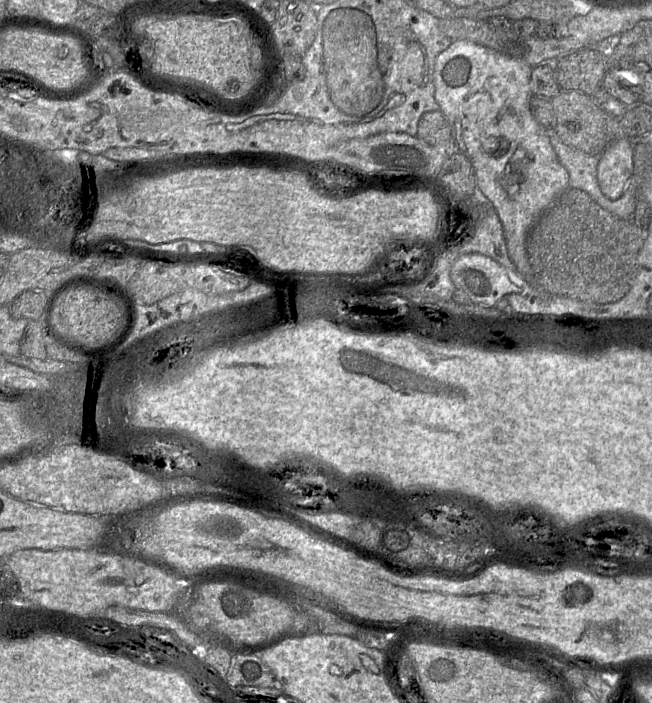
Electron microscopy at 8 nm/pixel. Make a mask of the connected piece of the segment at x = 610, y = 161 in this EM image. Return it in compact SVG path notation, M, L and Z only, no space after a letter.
M628 137L612 141L601 153L597 181L602 193L618 199L633 174L633 145Z

